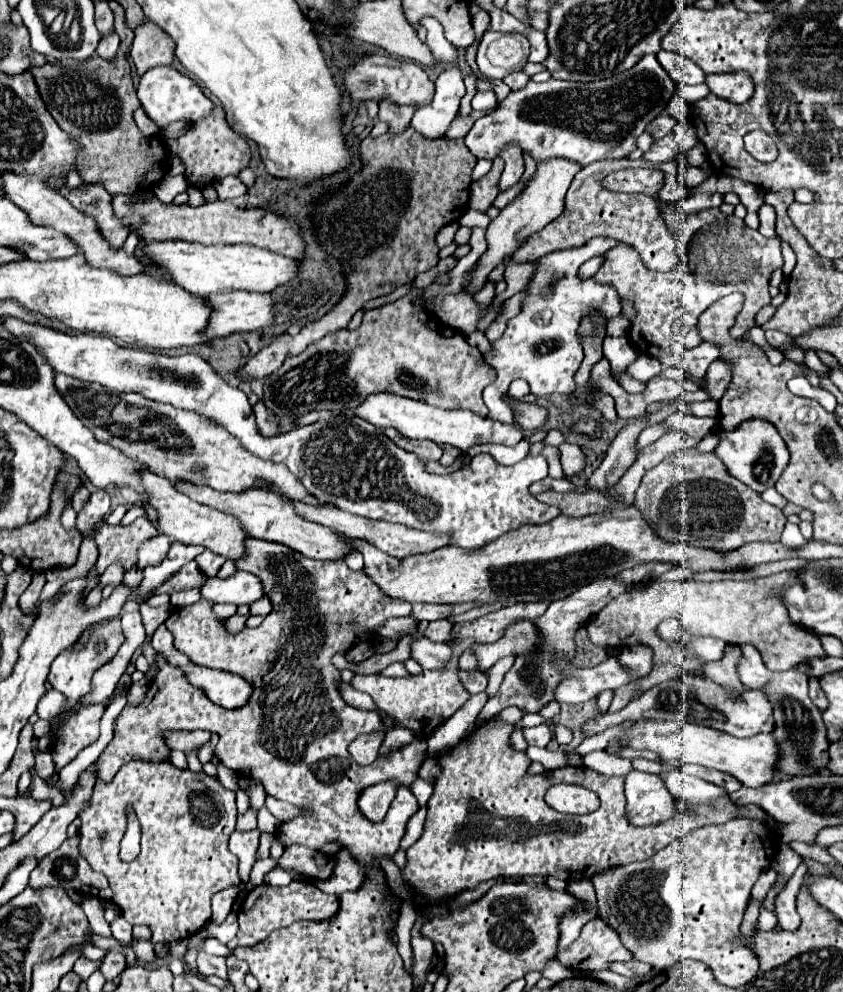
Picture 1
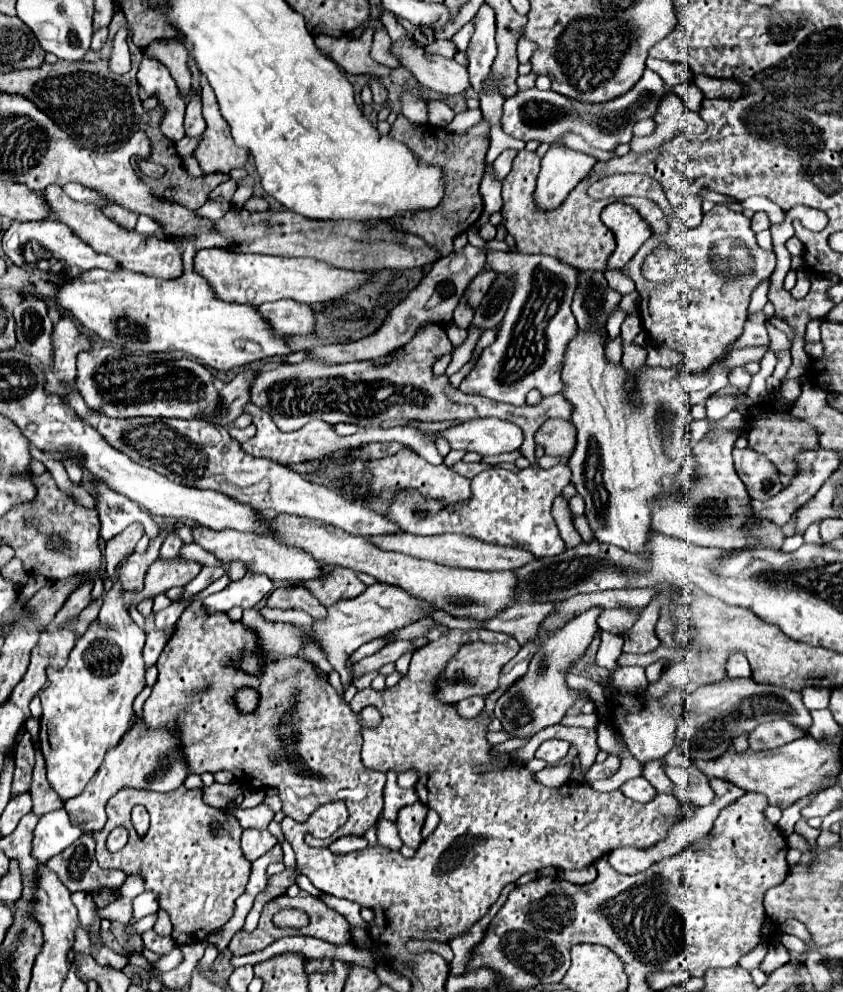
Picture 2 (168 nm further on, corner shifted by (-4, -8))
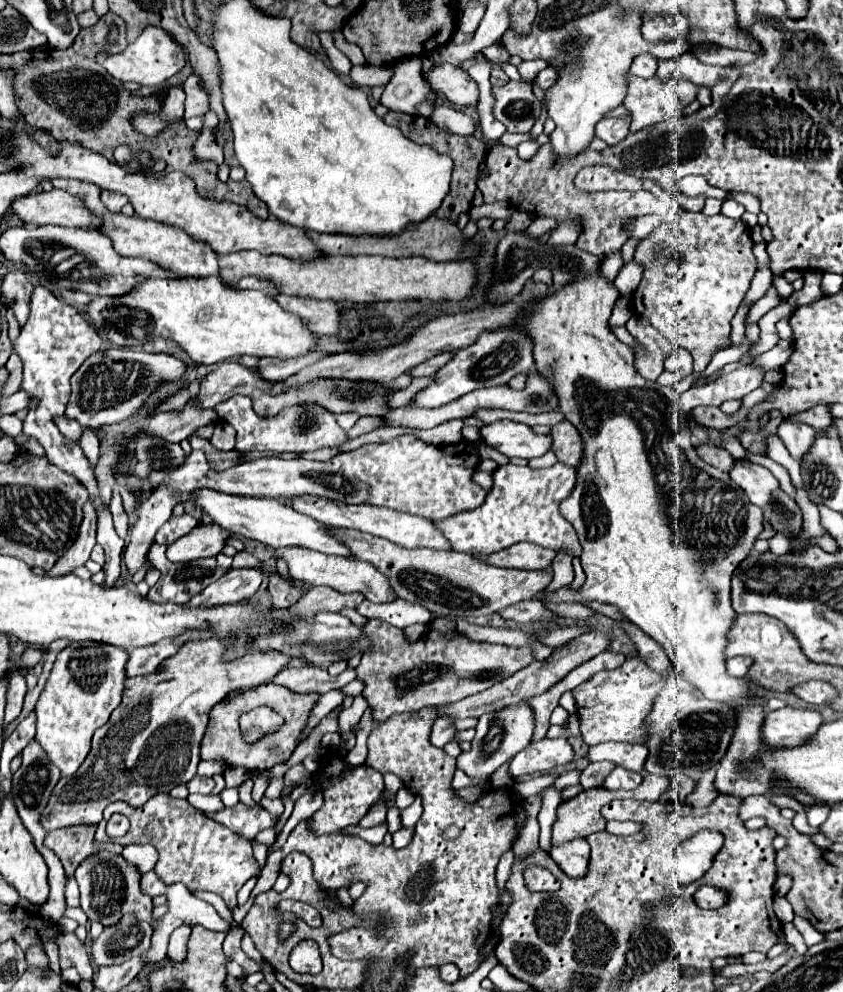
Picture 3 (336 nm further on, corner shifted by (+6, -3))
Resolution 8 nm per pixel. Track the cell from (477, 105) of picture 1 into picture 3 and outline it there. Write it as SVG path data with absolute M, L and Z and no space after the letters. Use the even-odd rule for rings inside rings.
M403 57L395 65L395 75L387 83L381 103L399 113L417 115L421 103L433 95L431 85L423 79L423 57Z

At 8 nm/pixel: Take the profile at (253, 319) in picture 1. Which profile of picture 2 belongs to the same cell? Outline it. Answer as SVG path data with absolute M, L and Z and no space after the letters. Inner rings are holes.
M279 300L259 306L259 312L271 320L271 326L277 334L295 336L315 332L315 314L307 304L295 300Z

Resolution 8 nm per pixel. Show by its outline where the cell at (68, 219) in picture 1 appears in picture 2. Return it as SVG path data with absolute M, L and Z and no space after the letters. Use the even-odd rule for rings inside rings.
M49 186L43 192L43 196L59 222L65 222L81 240L85 240L89 246L93 246L95 252L109 254L115 260L119 260L123 268L145 274L145 276L155 276L155 278L179 278L183 274L181 252L169 238L157 236L157 234L145 236L135 230L127 232L125 228L119 228L119 224L115 224L115 220L107 218L97 204L75 202L59 186Z

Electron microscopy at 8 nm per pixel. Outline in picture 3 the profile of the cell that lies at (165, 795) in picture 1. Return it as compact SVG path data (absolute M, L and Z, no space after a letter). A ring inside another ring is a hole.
M169 793L153 795L145 805L131 807L125 801L113 801L105 807L103 819L97 825L95 843L119 843L119 845L153 845L159 853L155 873L165 883L183 883L189 891L213 891L223 897L229 909L237 907L237 891L251 877L259 875L259 865L253 857L251 843L241 839L221 823L209 819L203 811L189 805L187 799L173 799ZM113 813L123 813L131 821L127 835L109 839L105 825Z

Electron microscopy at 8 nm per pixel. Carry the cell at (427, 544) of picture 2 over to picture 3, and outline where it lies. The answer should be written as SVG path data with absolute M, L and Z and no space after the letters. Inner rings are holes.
M517 543L513 547L495 551L493 555L481 555L479 561L495 565L495 567L515 567L515 569L549 569L555 551L533 545L533 543Z

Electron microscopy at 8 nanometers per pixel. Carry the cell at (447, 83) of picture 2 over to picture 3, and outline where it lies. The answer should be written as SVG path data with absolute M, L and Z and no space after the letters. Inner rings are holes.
M439 61L433 63L433 67L425 73L425 79L429 81L429 85L435 91L445 93L445 97L451 103L463 105L463 107L475 107L479 101L479 91L477 91L477 83L469 77L467 71L447 63L447 61Z

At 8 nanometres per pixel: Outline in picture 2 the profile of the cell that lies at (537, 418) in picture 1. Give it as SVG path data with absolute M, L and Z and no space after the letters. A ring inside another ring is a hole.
M551 418L539 428L535 442L545 448L547 456L571 458L575 450L575 426L569 420Z

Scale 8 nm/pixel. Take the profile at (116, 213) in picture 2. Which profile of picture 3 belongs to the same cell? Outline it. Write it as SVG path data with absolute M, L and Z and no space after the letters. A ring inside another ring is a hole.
M103 191L103 193L101 193L101 201L103 201L103 205L105 205L109 211L113 211L113 213L121 213L123 205L127 203L127 199L125 199L123 195L111 193L111 191Z

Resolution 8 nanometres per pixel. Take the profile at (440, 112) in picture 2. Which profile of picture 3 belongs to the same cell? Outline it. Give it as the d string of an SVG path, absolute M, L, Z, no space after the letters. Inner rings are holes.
M435 105L429 119L437 127L457 133L457 135L473 135L475 133L475 123L469 115L465 115L463 111L455 111L451 107L445 107L445 105Z

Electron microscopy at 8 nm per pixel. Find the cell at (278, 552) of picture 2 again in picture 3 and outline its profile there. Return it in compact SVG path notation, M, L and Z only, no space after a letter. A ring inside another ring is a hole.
M265 545L265 549L275 557L275 559L283 559L287 563L289 575L293 579L301 579L309 585L327 585L333 587L341 593L365 593L365 597L373 603L385 603L385 601L393 601L397 595L393 593L389 581L385 579L385 575L381 575L371 563L359 561L355 557L339 557L339 555L323 555L319 551L309 551L305 547L279 547L273 549L269 545Z

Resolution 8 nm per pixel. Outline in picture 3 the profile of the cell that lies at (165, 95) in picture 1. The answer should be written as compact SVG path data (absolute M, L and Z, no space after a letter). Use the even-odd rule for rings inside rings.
M145 27L135 43L131 43L121 55L113 55L109 59L109 73L125 83L133 81L139 85L161 85L163 81L173 77L183 65L185 51L173 41L173 37L169 37L169 33L163 33L157 27Z

